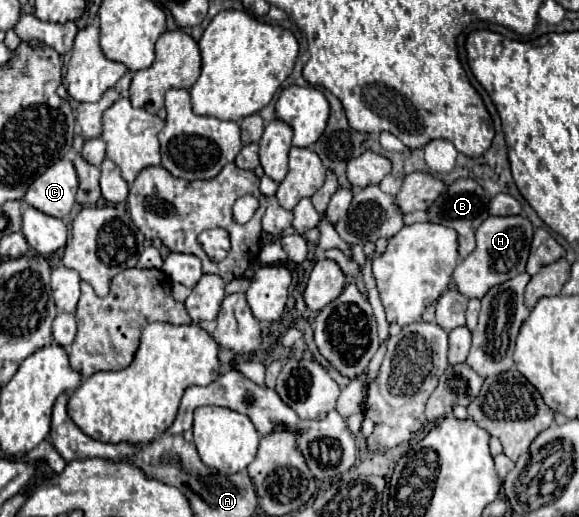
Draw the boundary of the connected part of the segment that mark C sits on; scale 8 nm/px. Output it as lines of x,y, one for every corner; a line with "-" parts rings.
59,160
47,168
27,190
25,204
53,218
67,218
77,192
77,174
69,160

